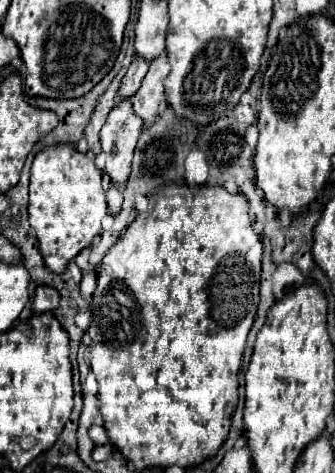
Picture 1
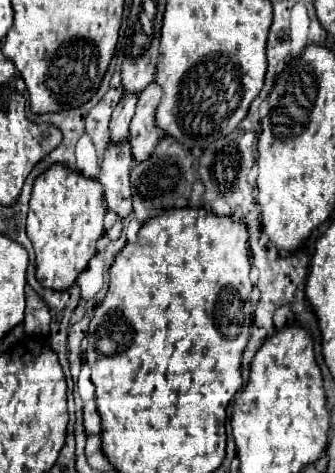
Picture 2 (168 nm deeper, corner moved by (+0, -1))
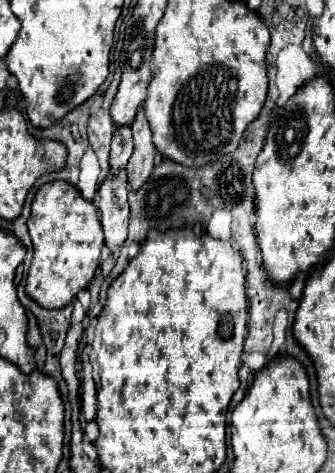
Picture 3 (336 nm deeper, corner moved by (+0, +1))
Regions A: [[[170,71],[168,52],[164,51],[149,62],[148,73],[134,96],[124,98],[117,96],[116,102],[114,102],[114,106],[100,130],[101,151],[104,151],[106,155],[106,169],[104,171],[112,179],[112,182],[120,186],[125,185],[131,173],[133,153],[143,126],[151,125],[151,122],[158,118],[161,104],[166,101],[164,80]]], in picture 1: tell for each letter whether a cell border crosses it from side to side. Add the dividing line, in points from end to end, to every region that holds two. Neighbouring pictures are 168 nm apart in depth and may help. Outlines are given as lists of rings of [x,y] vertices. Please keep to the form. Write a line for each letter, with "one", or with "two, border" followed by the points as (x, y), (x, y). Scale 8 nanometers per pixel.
A: two, border (132, 96), (132, 108), (145, 125)

